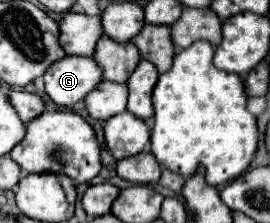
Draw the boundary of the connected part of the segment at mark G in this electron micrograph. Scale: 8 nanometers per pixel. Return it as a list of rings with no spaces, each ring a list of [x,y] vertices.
[[[66,56],[46,70],[46,94],[58,106],[72,106],[84,100],[86,94],[96,88],[96,84],[102,80],[100,74],[102,72],[94,58]]]

